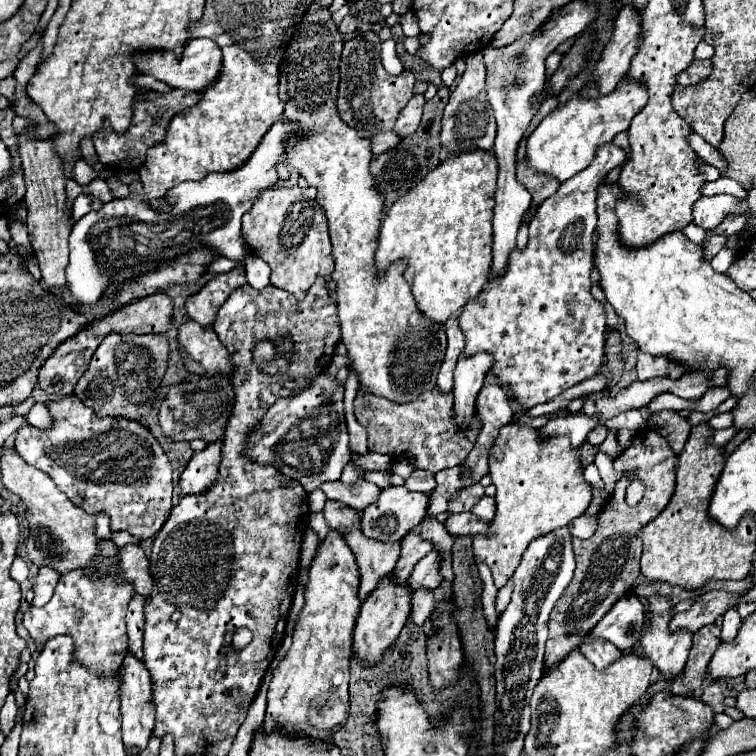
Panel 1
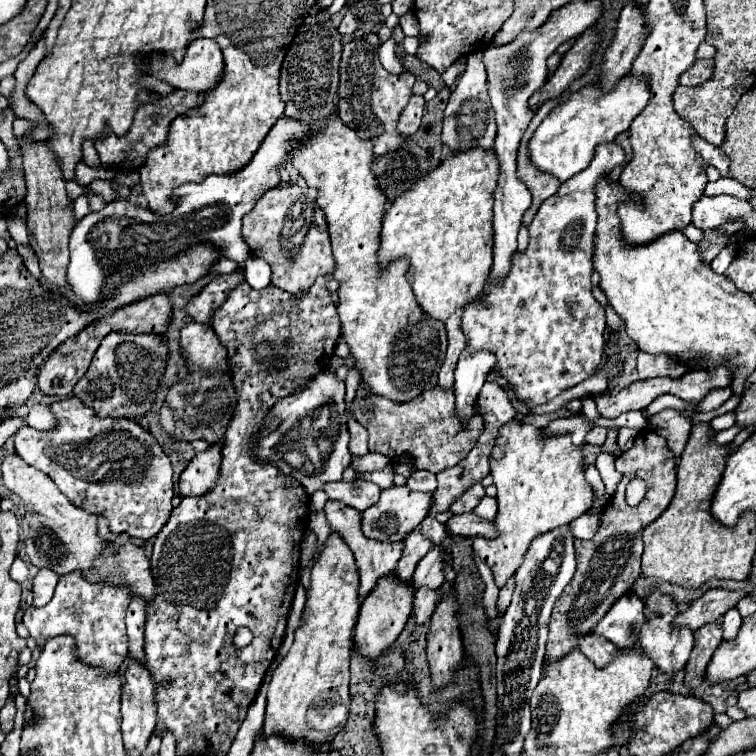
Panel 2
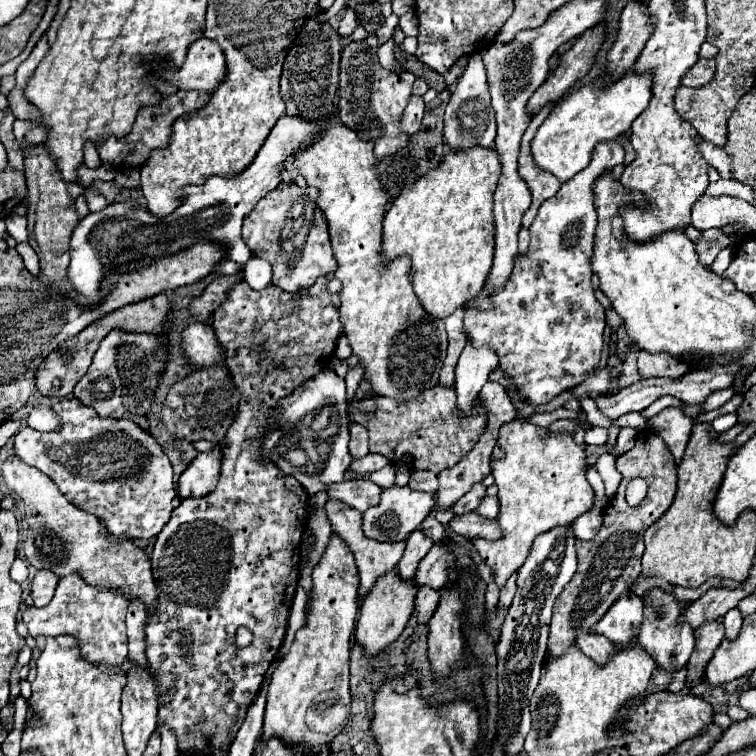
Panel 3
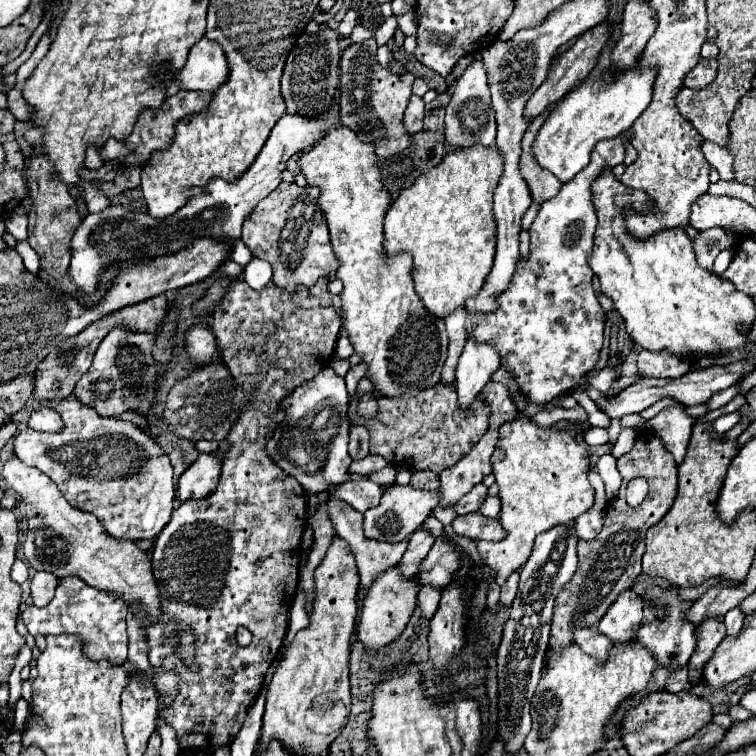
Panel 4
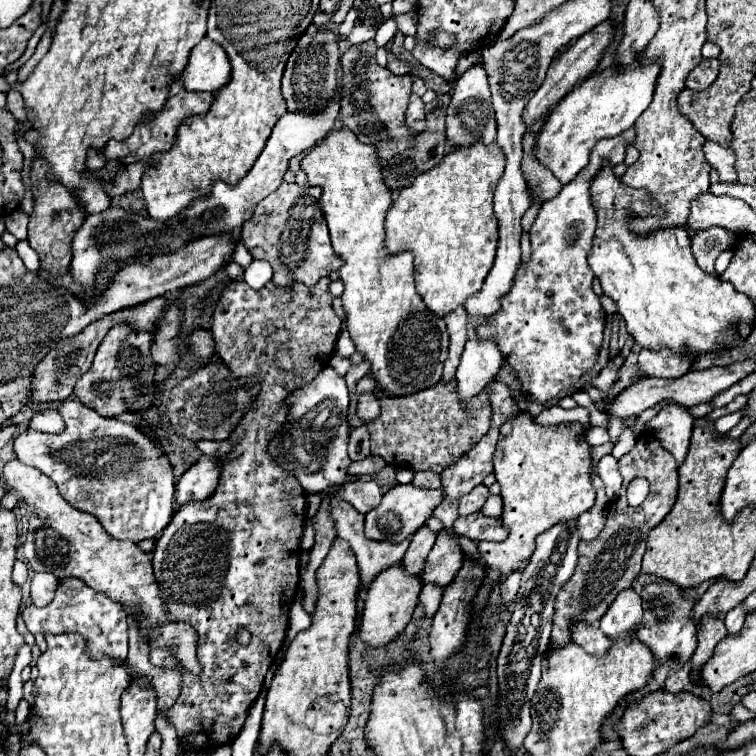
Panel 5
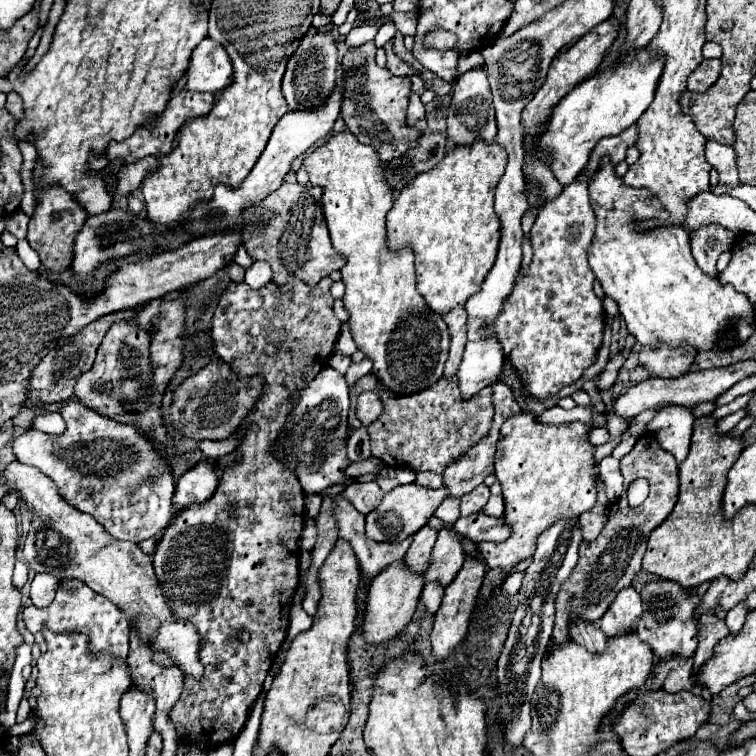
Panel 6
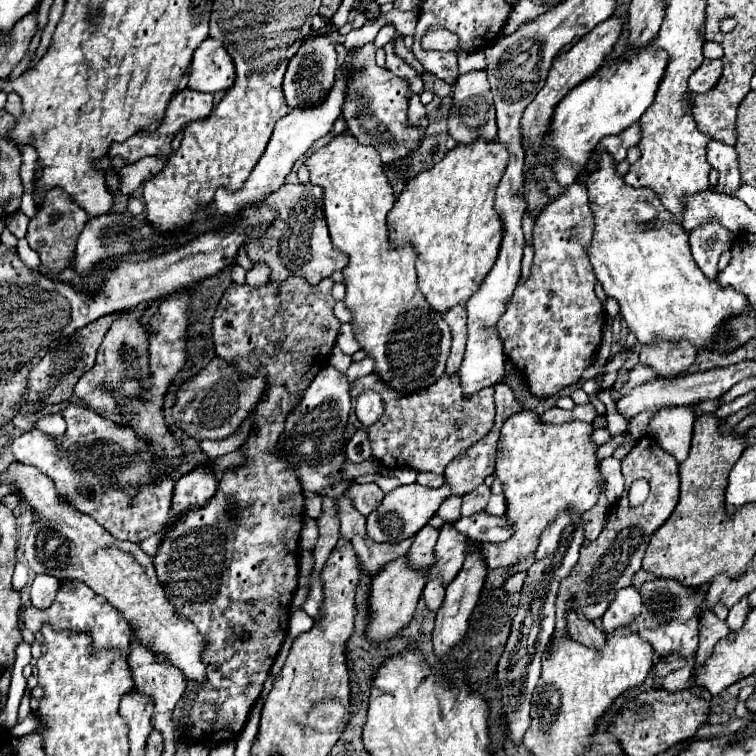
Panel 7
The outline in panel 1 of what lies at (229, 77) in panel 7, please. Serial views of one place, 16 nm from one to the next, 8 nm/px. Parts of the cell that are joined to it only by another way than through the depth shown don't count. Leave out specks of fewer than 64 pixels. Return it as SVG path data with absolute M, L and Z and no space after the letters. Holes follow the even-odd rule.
M196 38L184 46L182 60L178 60L172 52L138 52L134 56L134 62L142 74L156 76L158 80L162 80L174 88L202 92L204 88L208 88L208 84L212 84L212 80L216 76L220 76L220 62L222 60L220 60L220 48L216 42L206 40L206 38Z

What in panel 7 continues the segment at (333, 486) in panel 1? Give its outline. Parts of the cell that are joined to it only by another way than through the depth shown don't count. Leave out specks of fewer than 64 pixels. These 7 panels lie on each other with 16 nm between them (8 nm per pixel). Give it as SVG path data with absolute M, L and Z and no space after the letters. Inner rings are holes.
M372 482L372 484L354 484L346 494L352 496L354 506L358 508L358 512L362 512L364 516L372 514L380 502L382 502L382 490Z

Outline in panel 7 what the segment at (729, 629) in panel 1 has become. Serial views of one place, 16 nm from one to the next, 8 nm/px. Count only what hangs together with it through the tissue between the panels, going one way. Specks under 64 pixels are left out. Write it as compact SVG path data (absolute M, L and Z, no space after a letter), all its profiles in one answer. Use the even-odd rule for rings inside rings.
M748 598L736 602L736 604L730 608L730 614L728 614L728 618L726 618L730 630L740 630L740 626L742 626L744 620L746 620L748 610L750 610L750 606L748 606Z

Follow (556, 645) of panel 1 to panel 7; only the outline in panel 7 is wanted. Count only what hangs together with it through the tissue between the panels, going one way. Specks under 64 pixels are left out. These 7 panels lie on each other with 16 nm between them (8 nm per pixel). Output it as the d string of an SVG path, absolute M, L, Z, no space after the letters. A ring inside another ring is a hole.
M650 434L642 436L632 448L632 452L622 458L622 474L626 478L626 490L630 488L634 480L640 480L640 478L648 480L650 496L642 506L634 508L628 502L628 494L624 494L624 498L616 506L610 508L608 522L602 534L598 536L598 540L584 542L576 568L572 568L568 578L564 578L564 584L560 584L560 592L556 600L554 638L566 636L566 610L564 608L570 602L574 602L576 608L584 612L588 620L596 622L598 618L602 618L608 604L614 600L616 592L632 584L632 576L642 568L642 558L648 548L648 538L652 536L652 532L656 532L656 528L660 528L660 524L668 520L668 516L678 504L678 498L680 498L678 464L670 454L666 454L658 446L658 442Z

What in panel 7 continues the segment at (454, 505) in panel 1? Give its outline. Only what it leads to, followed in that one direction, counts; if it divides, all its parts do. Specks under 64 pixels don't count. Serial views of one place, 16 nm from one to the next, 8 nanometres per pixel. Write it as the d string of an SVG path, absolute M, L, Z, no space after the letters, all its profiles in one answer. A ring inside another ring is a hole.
M480 484L472 492L464 494L464 498L462 498L462 516L472 516L472 514L482 512L486 508L490 496L492 496L492 492L490 492L490 486L486 486L486 484Z

